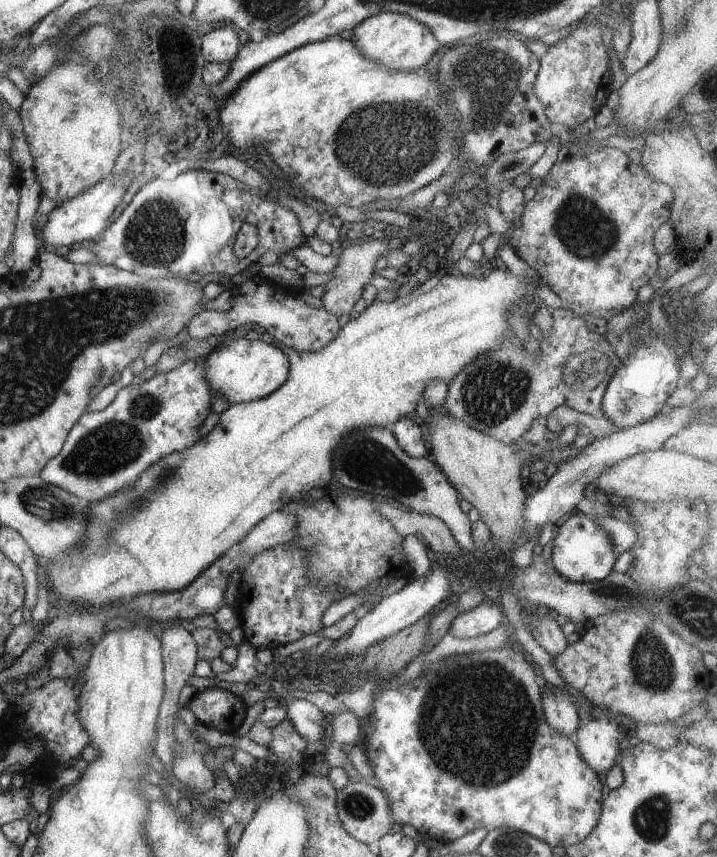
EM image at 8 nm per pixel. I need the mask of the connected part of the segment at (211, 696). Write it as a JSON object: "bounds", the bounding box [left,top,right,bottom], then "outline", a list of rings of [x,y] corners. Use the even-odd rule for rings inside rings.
{"bounds":[188,686,248,733],"outline":[[[218,686],[198,690],[188,707],[198,724],[224,733],[235,733],[240,728],[248,708],[242,697]]]}

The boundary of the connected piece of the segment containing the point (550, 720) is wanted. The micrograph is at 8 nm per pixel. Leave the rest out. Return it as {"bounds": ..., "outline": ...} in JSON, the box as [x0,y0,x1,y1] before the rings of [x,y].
{"bounds":[542,686,581,737],"outline":[[[546,686],[543,690],[542,704],[548,726],[563,737],[569,737],[580,726],[581,718],[577,706],[565,690]]]}

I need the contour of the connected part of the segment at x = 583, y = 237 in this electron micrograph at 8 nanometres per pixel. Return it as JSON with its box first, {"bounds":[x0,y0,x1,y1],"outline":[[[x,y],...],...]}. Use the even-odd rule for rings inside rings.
{"bounds":[504,146,673,321],"outline":[[[605,146],[598,152],[592,152],[585,156],[569,155],[563,162],[556,161],[548,174],[540,182],[540,186],[536,189],[536,194],[523,208],[523,216],[520,226],[516,229],[508,229],[504,234],[504,243],[514,249],[514,252],[528,263],[538,272],[539,276],[544,280],[562,300],[564,306],[570,309],[578,316],[596,316],[596,318],[604,318],[609,321],[616,314],[624,312],[624,310],[632,307],[636,298],[638,298],[638,289],[654,277],[666,265],[666,261],[658,256],[654,251],[653,240],[654,233],[660,228],[664,222],[668,221],[671,213],[671,204],[673,201],[673,190],[667,184],[657,181],[651,174],[645,171],[645,167],[636,165],[630,161],[628,154],[621,149]]]}

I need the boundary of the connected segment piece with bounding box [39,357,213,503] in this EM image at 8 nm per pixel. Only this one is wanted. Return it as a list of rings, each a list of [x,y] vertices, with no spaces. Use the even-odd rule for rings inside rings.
[[[196,357],[167,373],[156,373],[143,384],[131,383],[118,391],[104,410],[84,413],[69,430],[62,450],[40,471],[46,484],[57,486],[72,496],[94,503],[132,484],[143,470],[164,455],[192,446],[204,433],[200,427],[211,413],[213,394],[205,379],[205,358]]]

